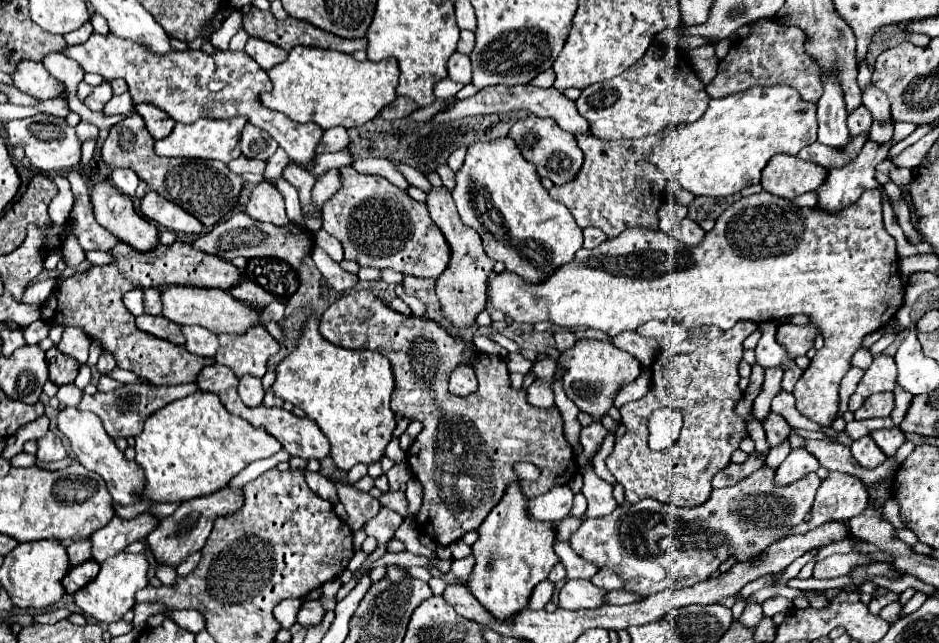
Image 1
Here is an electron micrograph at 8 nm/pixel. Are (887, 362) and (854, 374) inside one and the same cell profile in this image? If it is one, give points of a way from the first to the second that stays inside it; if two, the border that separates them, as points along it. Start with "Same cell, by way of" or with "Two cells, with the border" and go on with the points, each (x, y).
Two cells, with the border (849, 411), (849, 399), (851, 399), (851, 395), (855, 393), (855, 389), (857, 389), (859, 381), (861, 381), (863, 375), (865, 375), (865, 370)

